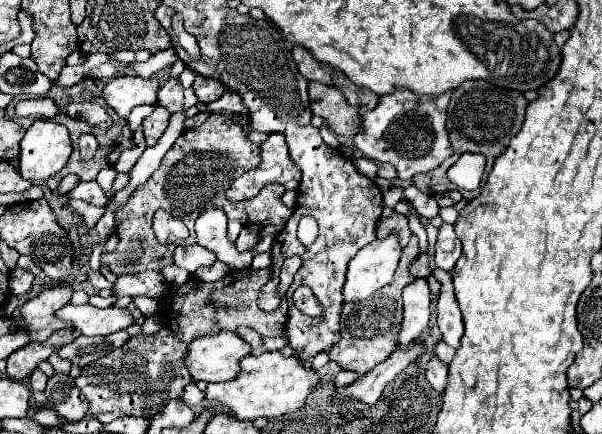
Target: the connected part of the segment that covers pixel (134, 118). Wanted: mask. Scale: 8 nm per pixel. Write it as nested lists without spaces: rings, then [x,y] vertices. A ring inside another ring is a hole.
[[[140,105],[135,107],[127,118],[130,128],[135,131],[142,123],[143,119],[149,116],[154,110],[154,106]]]

